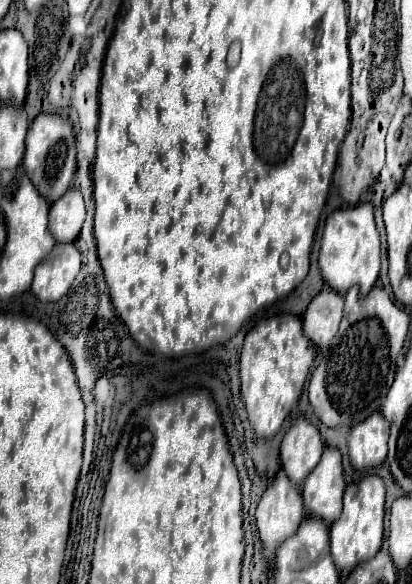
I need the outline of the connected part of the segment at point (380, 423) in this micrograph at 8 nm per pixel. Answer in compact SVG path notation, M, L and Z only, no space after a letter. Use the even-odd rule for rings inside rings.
M381 413L369 415L361 425L355 425L349 435L349 459L353 469L363 471L377 467L387 457L389 421Z

